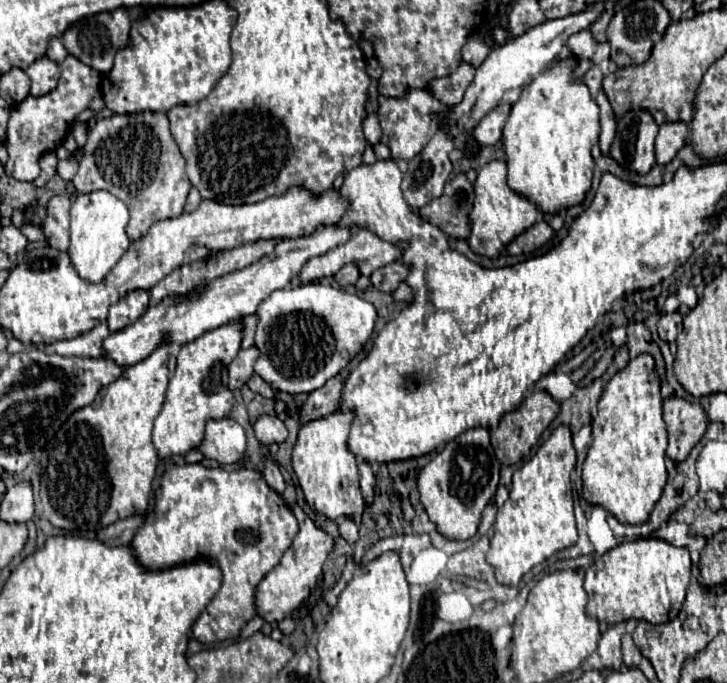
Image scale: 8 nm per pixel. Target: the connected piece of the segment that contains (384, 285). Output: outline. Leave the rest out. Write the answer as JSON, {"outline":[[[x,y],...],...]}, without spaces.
{"outline":[[[394,261],[390,265],[384,265],[380,269],[376,269],[370,279],[372,279],[372,285],[380,291],[386,291],[386,293],[392,293],[408,275],[408,265],[402,263],[402,261]]]}

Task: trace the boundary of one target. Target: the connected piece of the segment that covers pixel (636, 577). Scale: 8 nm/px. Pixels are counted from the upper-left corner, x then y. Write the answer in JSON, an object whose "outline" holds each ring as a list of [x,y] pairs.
{"outline":[[[636,539],[618,543],[614,549],[606,551],[600,559],[596,559],[584,575],[584,589],[588,593],[586,613],[598,621],[606,621],[608,625],[628,621],[628,619],[644,619],[648,623],[666,623],[672,621],[686,595],[686,587],[690,583],[690,553],[686,547],[670,545],[664,539]]]}

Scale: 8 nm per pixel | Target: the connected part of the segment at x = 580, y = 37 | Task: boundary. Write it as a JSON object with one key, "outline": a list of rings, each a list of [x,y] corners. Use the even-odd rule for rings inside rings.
{"outline":[[[584,29],[582,33],[572,35],[566,45],[568,45],[570,51],[574,51],[578,57],[588,57],[588,59],[594,57],[594,51],[596,51],[596,47],[598,47],[596,39],[592,37],[592,33],[590,33],[588,29]]]}

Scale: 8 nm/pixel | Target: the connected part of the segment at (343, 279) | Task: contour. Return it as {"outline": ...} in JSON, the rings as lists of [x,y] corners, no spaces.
{"outline":[[[350,263],[350,265],[344,265],[344,267],[342,267],[334,277],[336,277],[336,281],[338,281],[340,285],[344,285],[344,287],[346,287],[346,285],[354,285],[354,283],[358,281],[360,271],[358,271],[358,267],[356,267],[356,265],[352,265],[352,263]]]}

